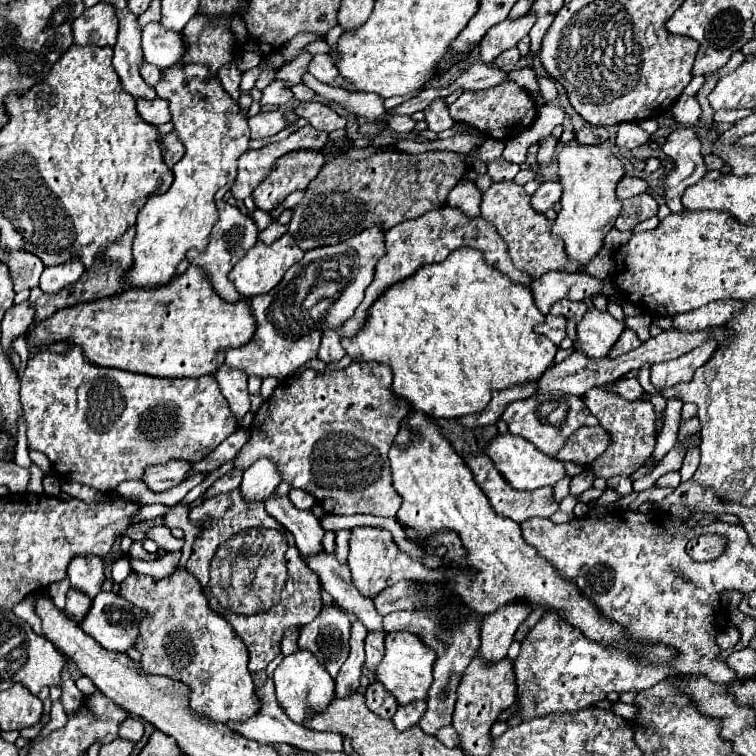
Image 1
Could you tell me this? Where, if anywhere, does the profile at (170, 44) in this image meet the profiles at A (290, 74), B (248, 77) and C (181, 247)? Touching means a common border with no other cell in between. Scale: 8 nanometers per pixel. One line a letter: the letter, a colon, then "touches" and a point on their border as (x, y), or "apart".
A: apart
B: apart
C: touches (169, 66)

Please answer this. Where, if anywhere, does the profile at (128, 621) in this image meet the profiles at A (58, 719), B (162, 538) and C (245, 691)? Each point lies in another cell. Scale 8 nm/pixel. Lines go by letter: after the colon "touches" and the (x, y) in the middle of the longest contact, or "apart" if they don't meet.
A: apart
B: apart
C: touches (138, 610)

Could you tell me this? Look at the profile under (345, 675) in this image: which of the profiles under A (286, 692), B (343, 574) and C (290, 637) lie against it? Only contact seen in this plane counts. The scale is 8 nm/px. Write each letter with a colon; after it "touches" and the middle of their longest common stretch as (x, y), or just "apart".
A: touches (334, 686)
B: touches (361, 622)
C: apart

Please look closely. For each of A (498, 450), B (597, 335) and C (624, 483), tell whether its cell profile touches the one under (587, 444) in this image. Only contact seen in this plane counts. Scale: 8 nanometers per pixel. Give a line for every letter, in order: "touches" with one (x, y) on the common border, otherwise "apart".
A: touches (557, 460)
B: apart
C: apart

